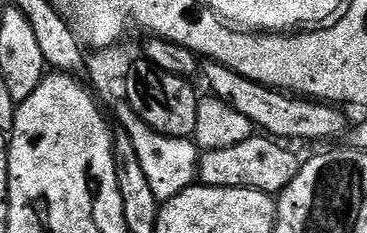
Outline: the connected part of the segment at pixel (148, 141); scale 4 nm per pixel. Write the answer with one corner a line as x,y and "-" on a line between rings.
126,103
116,104
114,109
119,116
118,124
129,135
129,139
133,139
133,148
137,150
137,156
141,159
141,168
145,171
149,179
149,187
153,187
153,195
157,195
159,202
173,199
181,195
181,191
196,184
201,150
194,140
185,137
166,137
153,131
153,127
145,124

